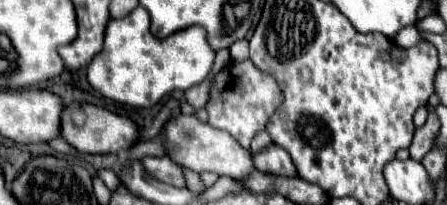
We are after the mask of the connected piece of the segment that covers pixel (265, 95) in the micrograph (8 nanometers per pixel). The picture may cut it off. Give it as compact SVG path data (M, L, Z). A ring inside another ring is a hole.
M250 59L232 61L224 69L220 69L210 85L210 95L206 103L206 111L210 115L210 125L222 131L228 131L242 147L250 147L254 135L266 131L268 119L280 107L282 91L280 85L272 79L272 75L260 71Z

